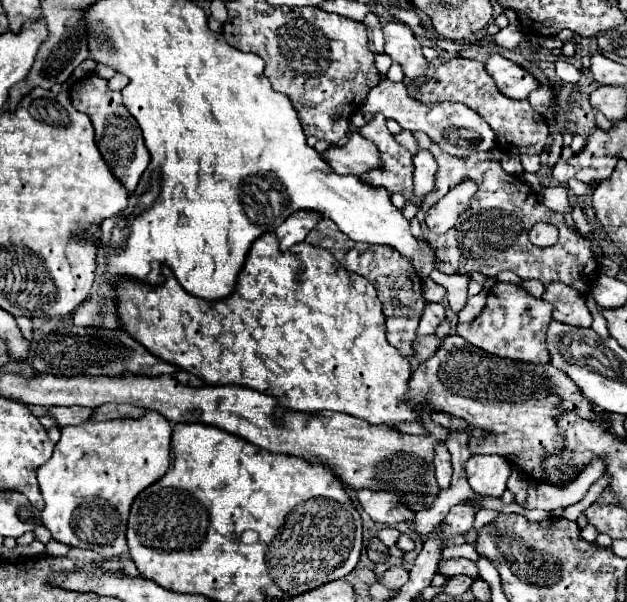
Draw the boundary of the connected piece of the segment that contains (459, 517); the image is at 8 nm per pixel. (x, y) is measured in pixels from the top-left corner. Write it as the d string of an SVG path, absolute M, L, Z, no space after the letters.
M462 502L458 506L454 506L446 520L442 522L442 536L444 538L450 538L450 536L456 536L456 534L466 534L470 528L472 528L472 504L470 502Z

